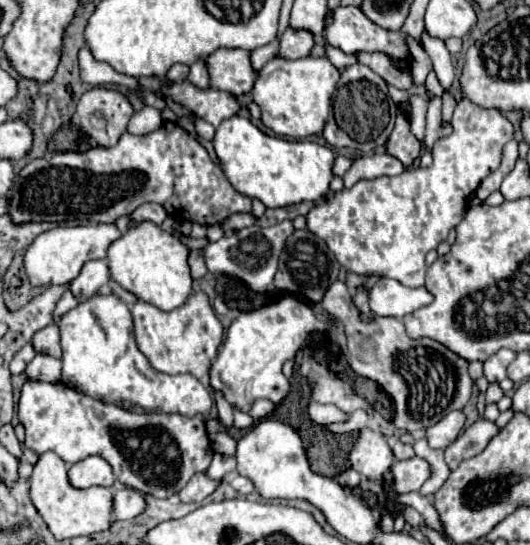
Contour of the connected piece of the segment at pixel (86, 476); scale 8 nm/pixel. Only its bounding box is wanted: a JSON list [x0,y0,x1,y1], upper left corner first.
[69,456,115,488]

